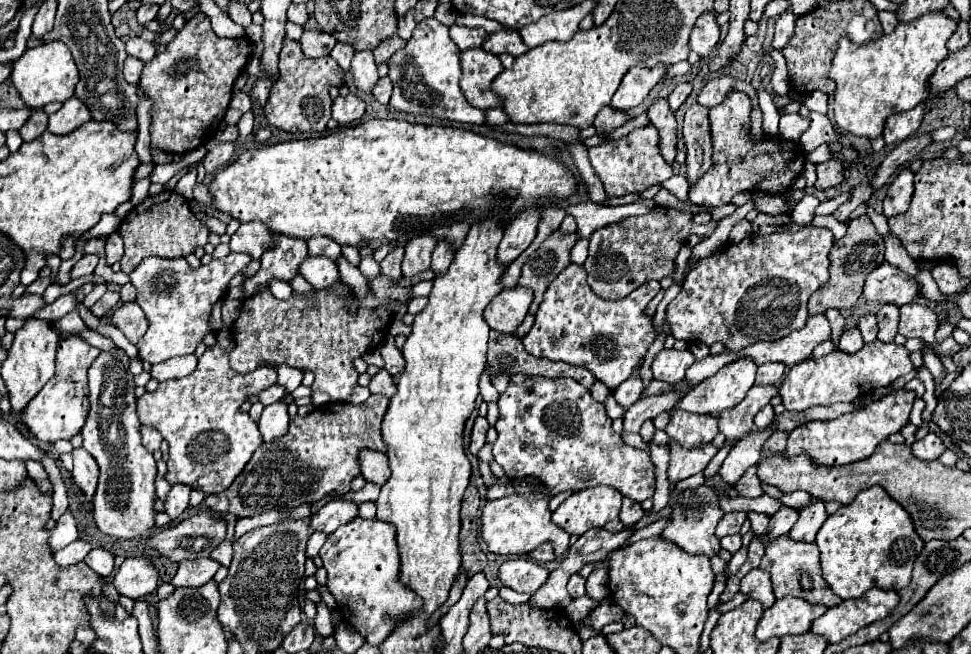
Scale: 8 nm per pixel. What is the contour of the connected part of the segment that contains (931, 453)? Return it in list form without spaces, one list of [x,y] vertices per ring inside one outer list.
[[[929,432],[923,440],[917,440],[911,450],[913,450],[913,454],[915,454],[919,460],[931,462],[931,460],[937,460],[947,448],[945,448],[945,444],[941,442],[939,436],[935,436],[933,432]]]

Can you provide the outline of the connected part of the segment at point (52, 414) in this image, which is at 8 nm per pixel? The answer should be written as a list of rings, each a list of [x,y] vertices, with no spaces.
[[[71,338],[71,340],[61,340],[59,342],[55,376],[39,390],[39,394],[27,404],[27,408],[21,414],[23,424],[41,442],[53,442],[53,440],[59,440],[59,438],[69,440],[77,432],[81,432],[85,416],[89,412],[87,366],[91,366],[91,362],[95,360],[95,354],[99,354],[99,350],[89,346],[81,338]]]

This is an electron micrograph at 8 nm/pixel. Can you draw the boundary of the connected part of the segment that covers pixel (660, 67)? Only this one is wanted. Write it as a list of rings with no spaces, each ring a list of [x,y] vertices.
[[[657,64],[653,68],[639,68],[633,66],[621,80],[611,106],[615,110],[629,110],[633,106],[639,106],[643,102],[643,98],[649,94],[649,90],[661,82],[667,76],[669,66],[665,64]]]

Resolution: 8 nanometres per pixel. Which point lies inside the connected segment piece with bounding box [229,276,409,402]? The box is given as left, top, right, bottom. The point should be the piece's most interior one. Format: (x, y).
(325, 339)

